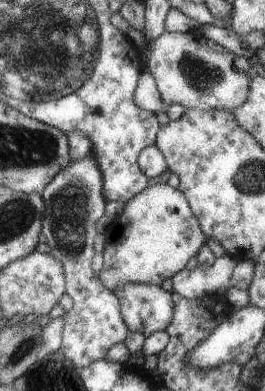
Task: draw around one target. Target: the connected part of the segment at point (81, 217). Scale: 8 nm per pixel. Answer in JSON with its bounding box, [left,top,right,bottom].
[39,153,128,369]

